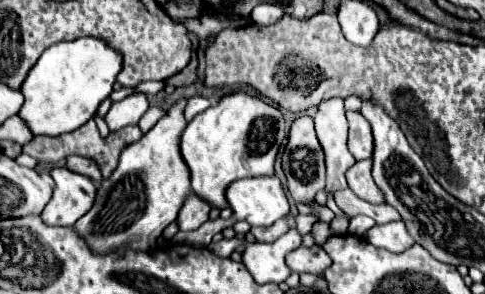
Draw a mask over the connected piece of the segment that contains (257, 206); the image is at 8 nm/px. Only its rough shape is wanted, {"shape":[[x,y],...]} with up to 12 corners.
{"shape":[[277,177],[227,187],[233,217],[269,227],[291,209]]}

